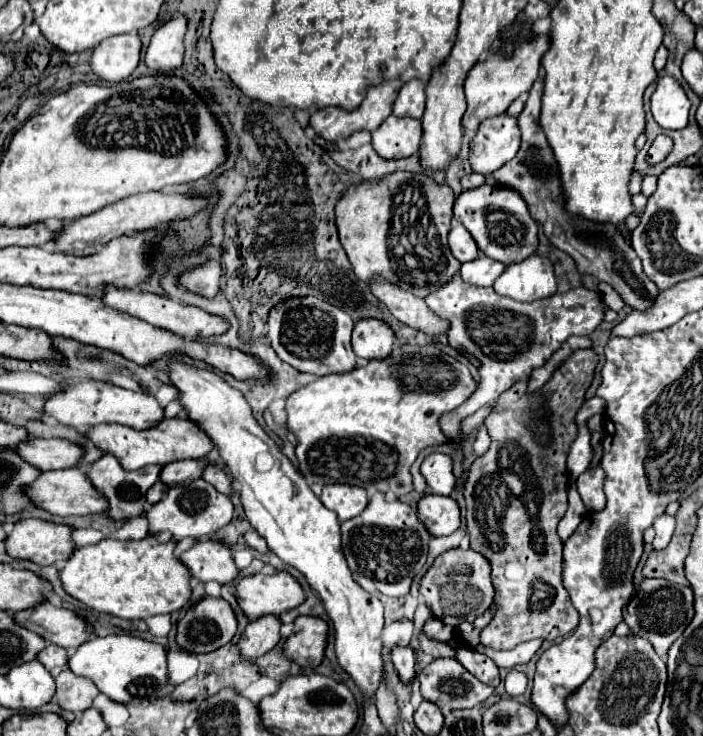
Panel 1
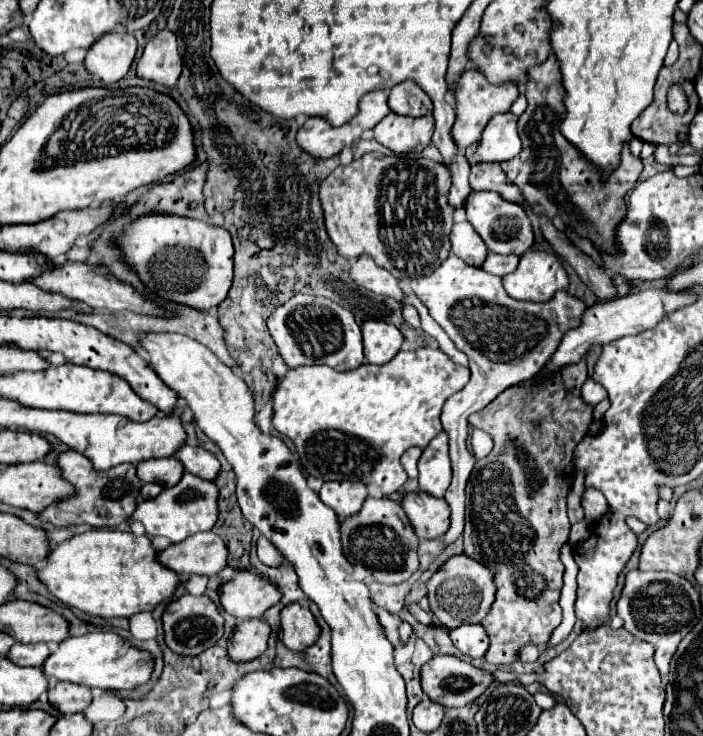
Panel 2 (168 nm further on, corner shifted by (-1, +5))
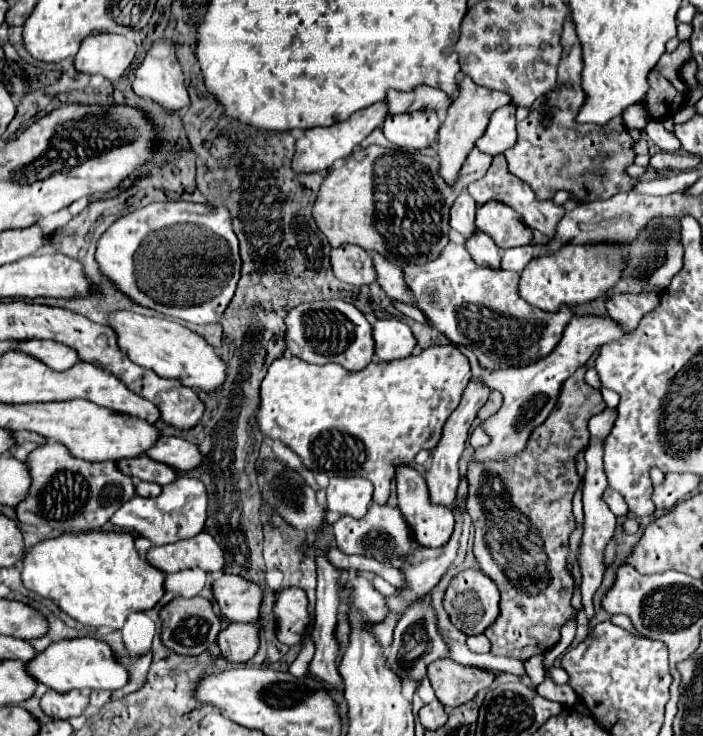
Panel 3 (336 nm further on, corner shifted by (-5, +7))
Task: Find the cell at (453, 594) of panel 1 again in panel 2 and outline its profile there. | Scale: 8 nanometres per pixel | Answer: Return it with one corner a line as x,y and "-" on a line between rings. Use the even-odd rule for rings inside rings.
464,553
450,557
440,567
440,571
432,575
432,579
428,581
430,609
440,619
440,623
446,625
448,629
456,629
466,623
480,623
488,615
494,603
494,593
496,593
496,585
490,569
466,557

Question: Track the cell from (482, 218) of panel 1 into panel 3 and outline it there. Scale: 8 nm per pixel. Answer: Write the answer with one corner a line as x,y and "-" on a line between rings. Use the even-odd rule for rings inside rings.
490,201
478,207
476,211
476,227
490,235
500,249
522,247
532,243
532,231
522,223
518,213
504,203

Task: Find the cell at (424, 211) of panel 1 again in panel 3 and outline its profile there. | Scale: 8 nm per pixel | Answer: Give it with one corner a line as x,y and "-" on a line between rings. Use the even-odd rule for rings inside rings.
370,145
352,153
342,167
328,173
314,203
314,219
332,247
352,243
366,251
380,253
398,267
404,263
422,265
436,259
450,241
448,215
458,191
480,179
490,163
492,157
474,147
458,179
450,185
438,175
436,157

